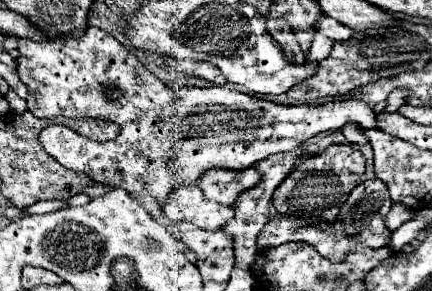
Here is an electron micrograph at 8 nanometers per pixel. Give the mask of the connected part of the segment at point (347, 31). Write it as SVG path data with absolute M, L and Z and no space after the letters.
M329 16L321 18L321 22L317 24L317 32L333 38L335 42L347 42L347 40L351 40L355 36L355 32L351 28L343 26L341 22L337 22L337 20L329 18Z

